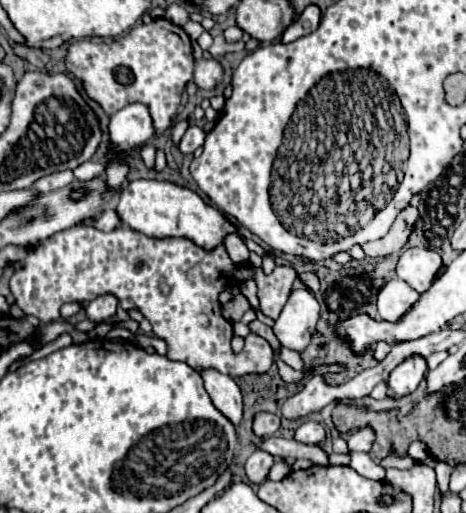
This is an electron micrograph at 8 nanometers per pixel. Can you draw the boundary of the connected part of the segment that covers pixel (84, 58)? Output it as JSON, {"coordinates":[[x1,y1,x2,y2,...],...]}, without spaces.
{"coordinates":[[154,19,148,25,142,23,112,43,72,41,64,61,68,73,82,81,86,95,96,101,104,113,114,115,130,103,146,105,156,137,160,137,170,127,184,87,192,79,194,71,190,37,182,27,168,19]]}

